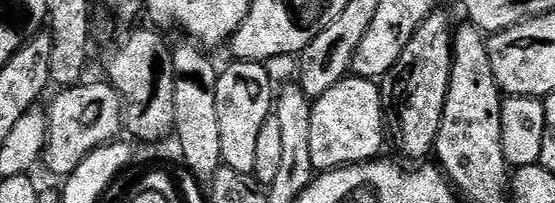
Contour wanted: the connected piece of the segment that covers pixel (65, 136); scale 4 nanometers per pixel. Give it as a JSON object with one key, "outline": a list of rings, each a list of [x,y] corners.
{"outline":[[[103,79],[96,85],[87,84],[60,88],[51,106],[45,109],[47,145],[43,148],[42,164],[58,179],[70,177],[93,150],[112,144],[118,138],[115,136],[124,132],[123,99],[117,90]]]}

